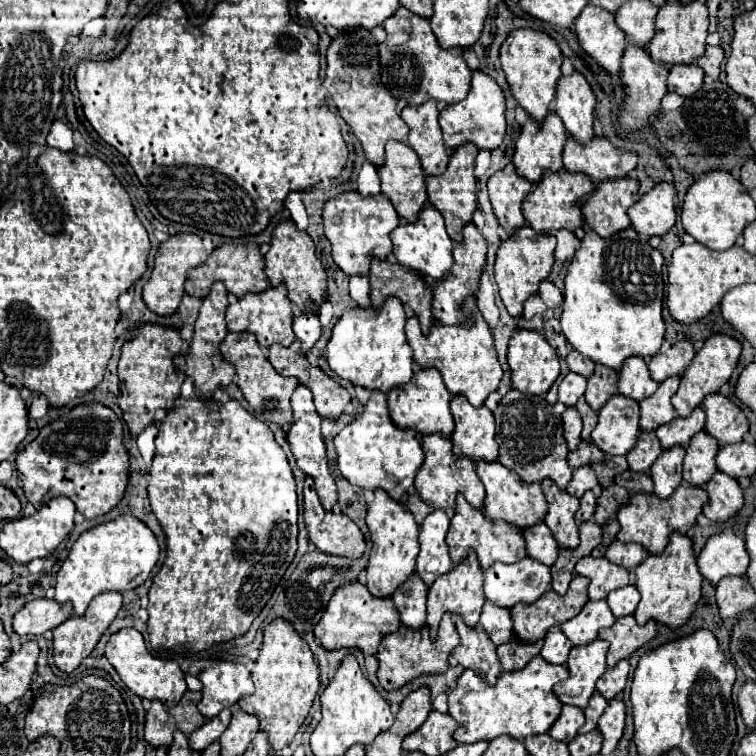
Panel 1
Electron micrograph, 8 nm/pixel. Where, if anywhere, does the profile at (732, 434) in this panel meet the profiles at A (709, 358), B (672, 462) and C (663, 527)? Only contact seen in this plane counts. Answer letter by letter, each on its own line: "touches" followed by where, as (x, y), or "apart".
A: touches (707, 395)
B: apart
C: apart

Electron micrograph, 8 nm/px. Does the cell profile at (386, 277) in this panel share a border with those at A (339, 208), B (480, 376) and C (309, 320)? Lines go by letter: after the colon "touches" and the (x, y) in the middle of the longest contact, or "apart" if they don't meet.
A: touches (371, 261)
B: touches (420, 326)
C: apart

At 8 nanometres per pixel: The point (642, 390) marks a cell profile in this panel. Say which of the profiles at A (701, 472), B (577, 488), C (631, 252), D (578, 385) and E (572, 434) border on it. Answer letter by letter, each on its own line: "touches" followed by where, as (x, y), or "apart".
A: apart
B: apart
C: touches (629, 358)
D: apart
E: apart

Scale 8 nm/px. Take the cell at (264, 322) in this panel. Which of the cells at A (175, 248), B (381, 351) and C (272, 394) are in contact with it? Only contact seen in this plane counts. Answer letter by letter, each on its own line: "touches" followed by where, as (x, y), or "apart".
A: apart
B: apart
C: touches (251, 334)

